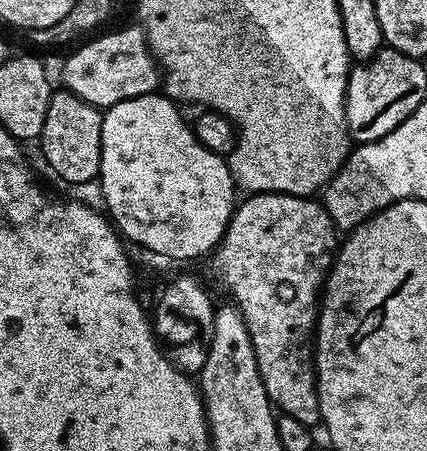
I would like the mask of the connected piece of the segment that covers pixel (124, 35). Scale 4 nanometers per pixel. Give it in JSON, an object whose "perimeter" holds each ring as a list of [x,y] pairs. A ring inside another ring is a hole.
{"perimeter":[[[134,24],[79,47],[65,62],[63,86],[98,108],[108,108],[135,96],[154,93],[159,86],[159,65],[149,48],[145,30]]]}

